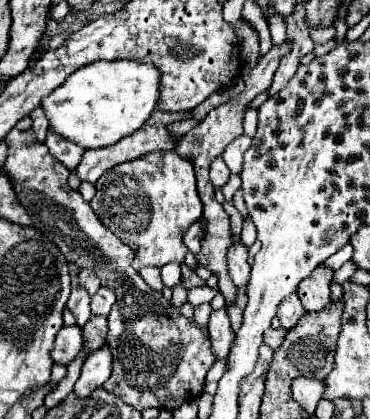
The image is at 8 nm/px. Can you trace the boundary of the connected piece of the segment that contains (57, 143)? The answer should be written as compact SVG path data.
M58 134L46 136L46 146L50 148L50 154L60 160L64 166L78 166L84 150L80 146L74 146L74 142L66 142L66 138L58 138Z

